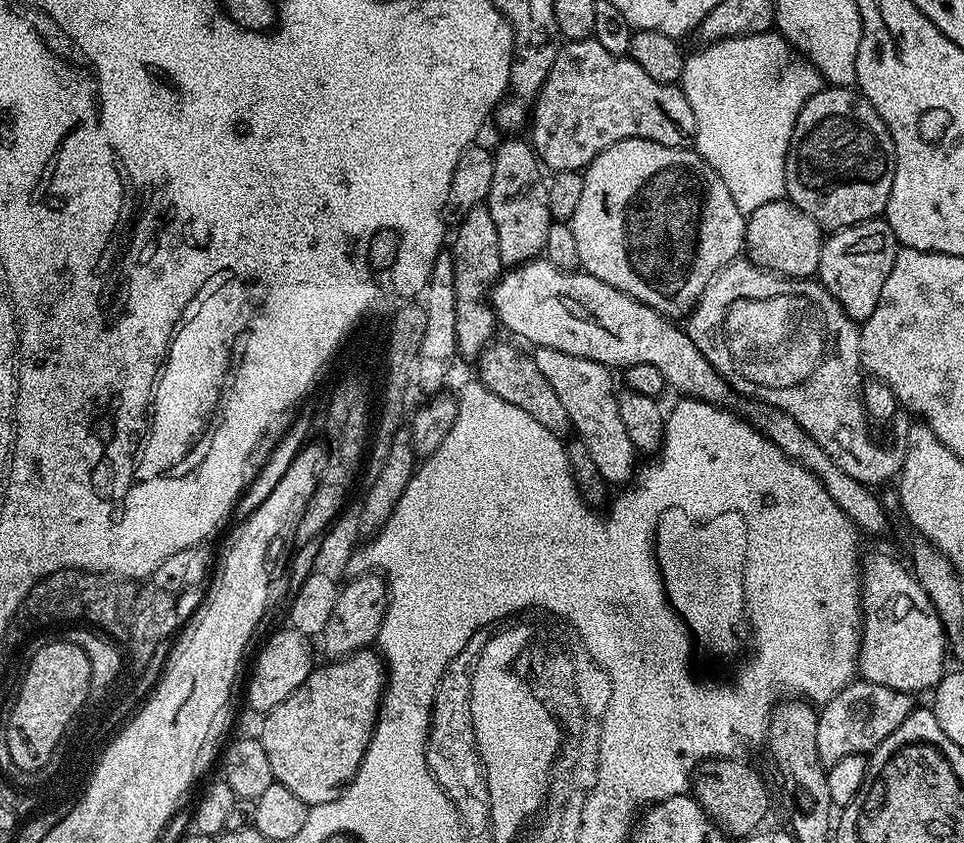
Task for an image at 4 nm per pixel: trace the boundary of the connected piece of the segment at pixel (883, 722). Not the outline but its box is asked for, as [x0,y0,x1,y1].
[818,678,914,766]

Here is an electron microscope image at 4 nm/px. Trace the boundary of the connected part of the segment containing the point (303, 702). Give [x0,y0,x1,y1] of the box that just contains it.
[258,647,386,806]

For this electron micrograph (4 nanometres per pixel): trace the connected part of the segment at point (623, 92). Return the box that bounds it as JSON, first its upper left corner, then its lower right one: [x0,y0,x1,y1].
[530,38,696,172]

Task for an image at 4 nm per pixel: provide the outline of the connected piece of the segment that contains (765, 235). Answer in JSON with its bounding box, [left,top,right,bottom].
[744,198,825,277]

